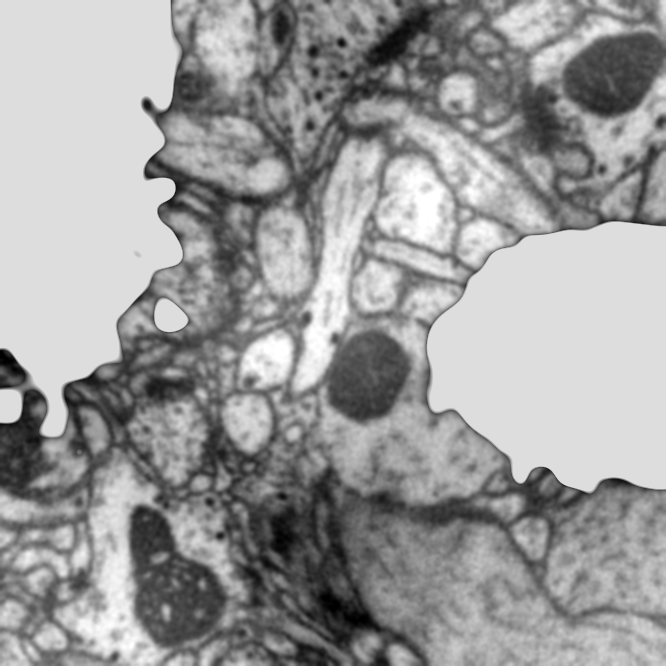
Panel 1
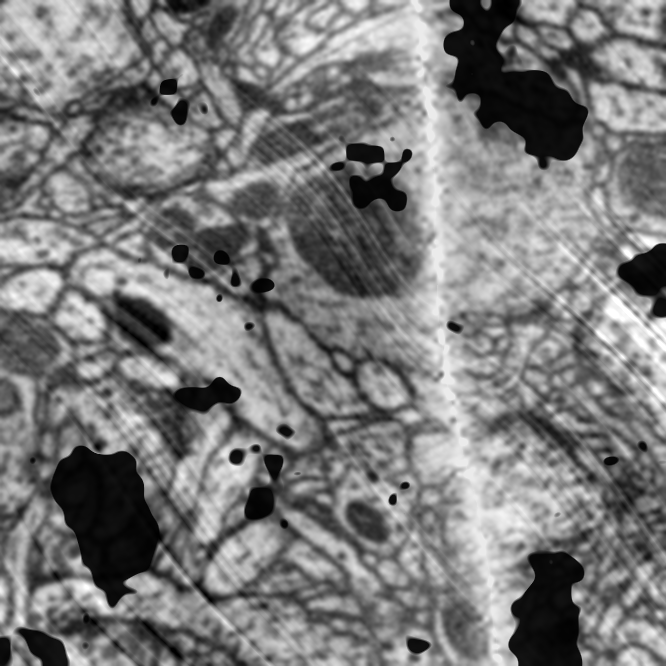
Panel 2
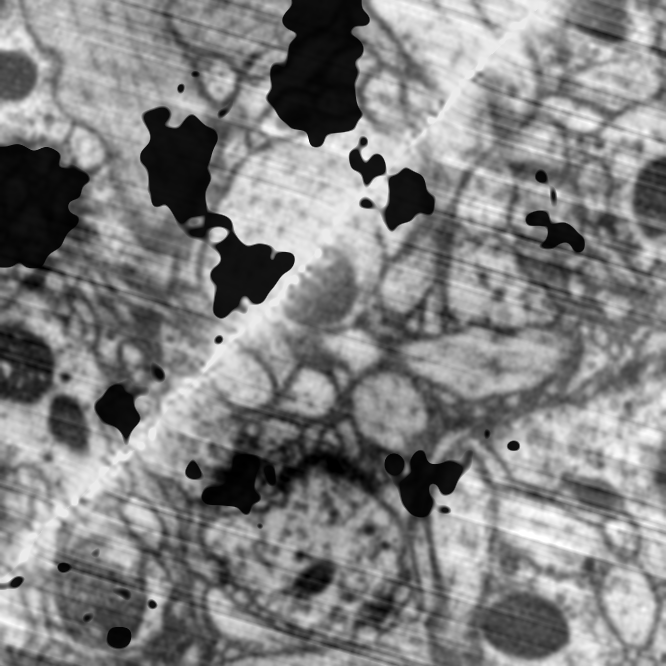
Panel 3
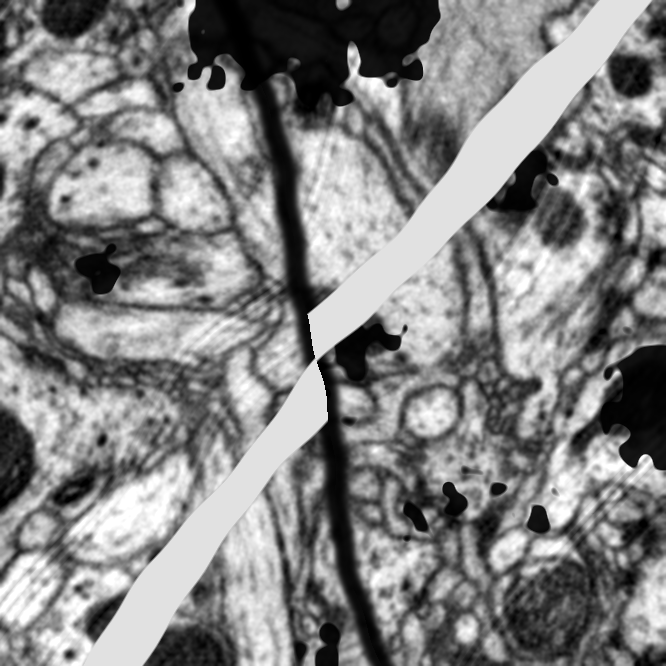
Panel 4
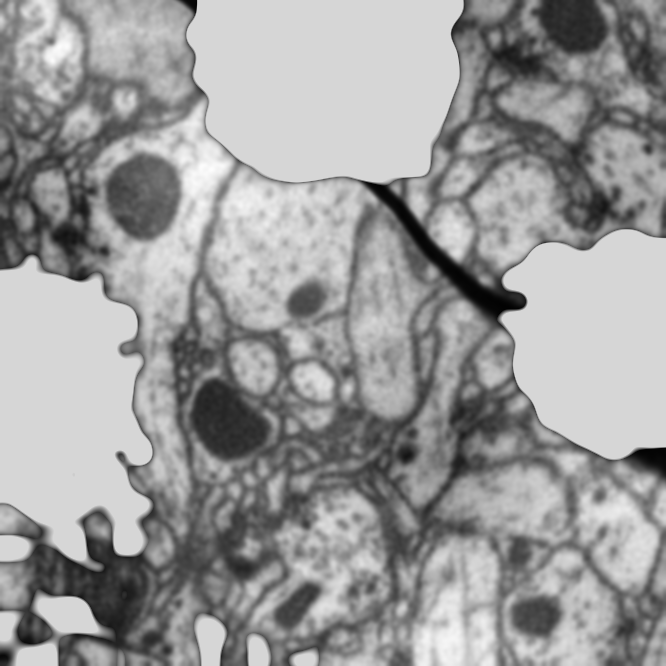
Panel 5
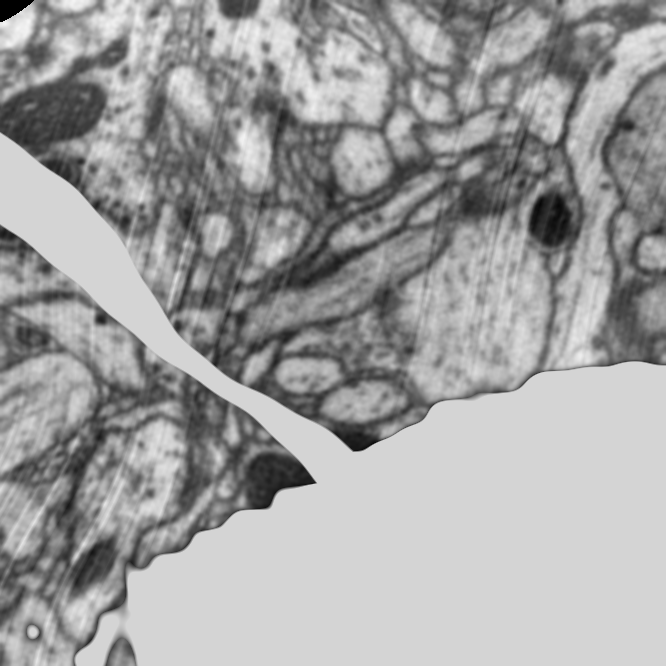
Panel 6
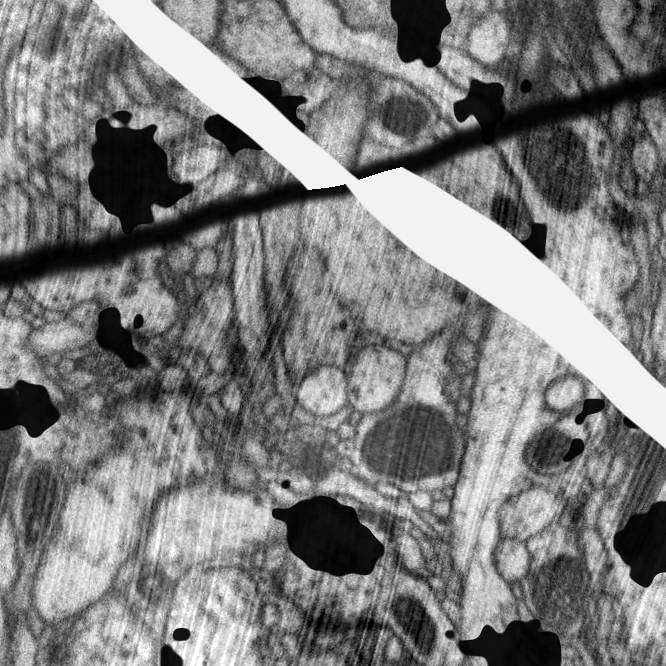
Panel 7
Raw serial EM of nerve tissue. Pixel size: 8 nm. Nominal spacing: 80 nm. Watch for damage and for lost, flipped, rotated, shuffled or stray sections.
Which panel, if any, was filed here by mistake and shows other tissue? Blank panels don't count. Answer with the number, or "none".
2

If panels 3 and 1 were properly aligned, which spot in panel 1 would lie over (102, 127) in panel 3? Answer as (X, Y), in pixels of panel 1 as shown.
(441, 659)

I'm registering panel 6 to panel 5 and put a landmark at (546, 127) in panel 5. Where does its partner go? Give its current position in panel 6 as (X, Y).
(387, 28)

